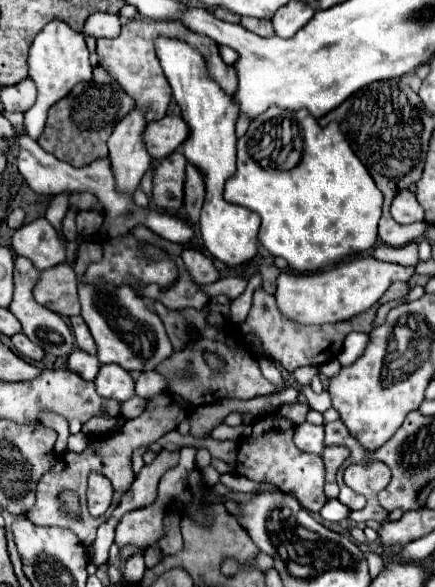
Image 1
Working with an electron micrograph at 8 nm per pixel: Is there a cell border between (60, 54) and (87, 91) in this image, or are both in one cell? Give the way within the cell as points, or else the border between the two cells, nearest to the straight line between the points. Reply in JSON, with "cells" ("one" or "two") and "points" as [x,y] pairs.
{"cells":"two","points":[[38,141],[44,133],[48,110],[56,102],[65,98],[79,83],[90,81],[93,76],[93,69]]}

